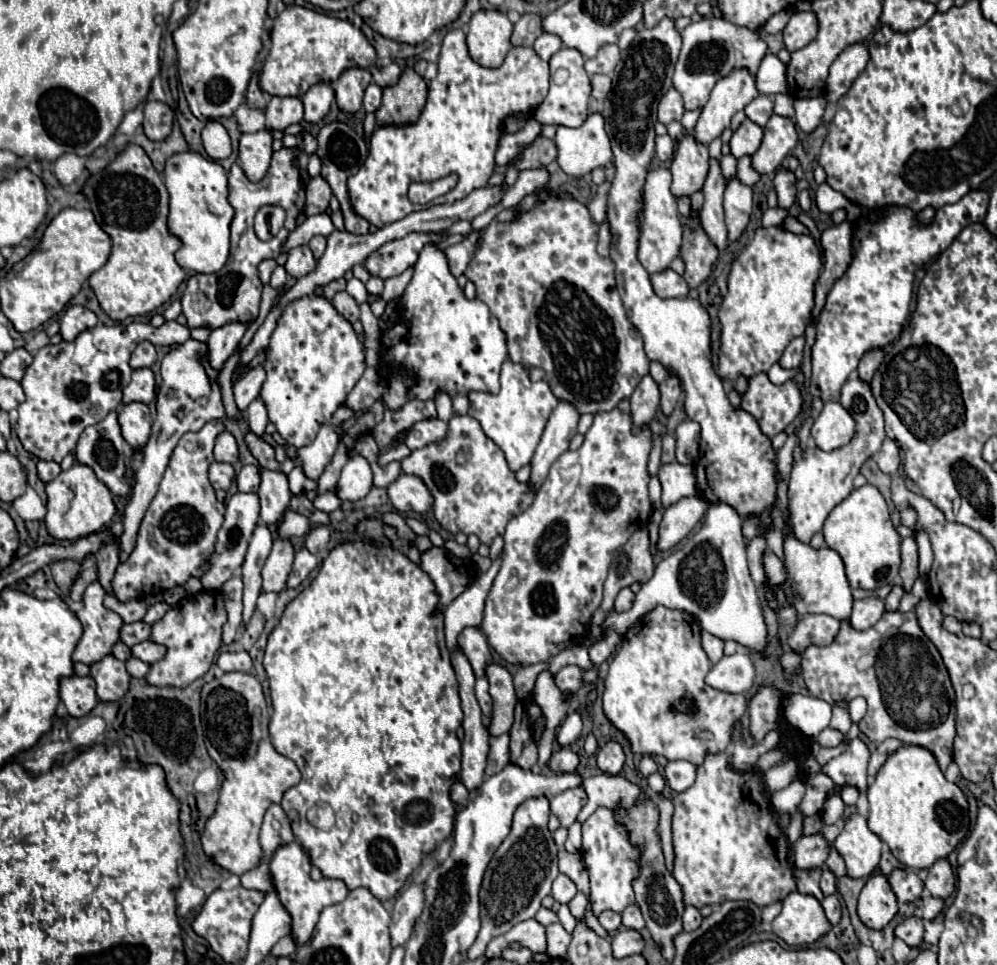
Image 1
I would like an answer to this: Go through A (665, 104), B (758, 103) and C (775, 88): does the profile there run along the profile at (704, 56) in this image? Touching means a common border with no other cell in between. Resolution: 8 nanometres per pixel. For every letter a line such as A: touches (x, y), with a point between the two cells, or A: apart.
A: touches (680, 95)
B: apart
C: touches (759, 64)

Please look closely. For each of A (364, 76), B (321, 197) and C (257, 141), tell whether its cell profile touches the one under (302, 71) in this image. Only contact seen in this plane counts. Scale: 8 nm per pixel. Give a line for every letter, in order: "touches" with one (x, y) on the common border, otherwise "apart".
A: touches (348, 68)
B: apart
C: apart

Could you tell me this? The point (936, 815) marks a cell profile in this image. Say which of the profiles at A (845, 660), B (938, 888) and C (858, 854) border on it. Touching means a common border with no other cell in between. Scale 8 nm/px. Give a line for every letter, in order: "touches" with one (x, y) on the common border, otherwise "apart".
A: touches (928, 750)
B: touches (937, 860)
C: touches (874, 832)

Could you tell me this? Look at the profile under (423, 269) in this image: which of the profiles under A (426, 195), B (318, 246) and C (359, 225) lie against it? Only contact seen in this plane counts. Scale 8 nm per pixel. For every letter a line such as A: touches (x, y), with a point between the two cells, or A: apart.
A: apart
B: apart
C: apart

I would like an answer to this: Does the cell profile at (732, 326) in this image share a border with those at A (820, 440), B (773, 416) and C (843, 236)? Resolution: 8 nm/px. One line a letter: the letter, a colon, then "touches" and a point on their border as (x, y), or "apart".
A: apart
B: touches (757, 374)
C: touches (813, 292)

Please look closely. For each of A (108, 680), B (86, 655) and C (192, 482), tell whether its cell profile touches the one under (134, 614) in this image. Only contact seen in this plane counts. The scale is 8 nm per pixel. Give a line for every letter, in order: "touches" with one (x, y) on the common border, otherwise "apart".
A: apart
B: touches (112, 609)
C: touches (126, 600)

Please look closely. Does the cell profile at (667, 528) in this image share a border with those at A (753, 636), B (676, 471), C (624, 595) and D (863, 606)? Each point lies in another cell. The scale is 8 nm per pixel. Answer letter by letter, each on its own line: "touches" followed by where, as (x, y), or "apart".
A: touches (694, 529)
B: touches (680, 499)
C: apart
D: apart

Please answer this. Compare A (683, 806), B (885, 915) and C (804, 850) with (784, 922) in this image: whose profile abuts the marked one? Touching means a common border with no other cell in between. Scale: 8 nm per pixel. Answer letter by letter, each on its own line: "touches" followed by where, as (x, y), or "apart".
A: touches (788, 894)
B: apart
C: apart

